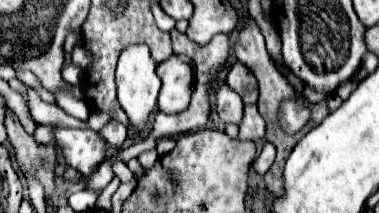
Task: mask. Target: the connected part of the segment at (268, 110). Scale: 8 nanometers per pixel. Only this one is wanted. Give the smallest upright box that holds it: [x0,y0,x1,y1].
[234,18,330,196]

